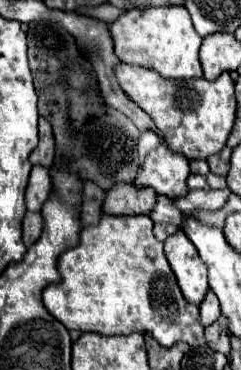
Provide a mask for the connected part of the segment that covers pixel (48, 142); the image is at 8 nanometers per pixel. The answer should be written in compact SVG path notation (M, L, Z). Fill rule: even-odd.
M39 117L39 145L29 155L29 161L33 165L51 167L53 165L53 159L55 159L55 139L53 139L53 131L51 131L51 125L47 123L47 119Z

